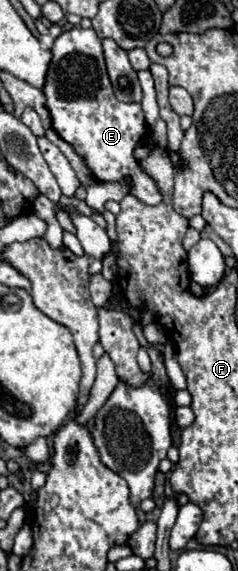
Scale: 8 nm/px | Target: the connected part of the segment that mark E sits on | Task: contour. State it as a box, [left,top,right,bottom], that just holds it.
[43,28,163,206]

